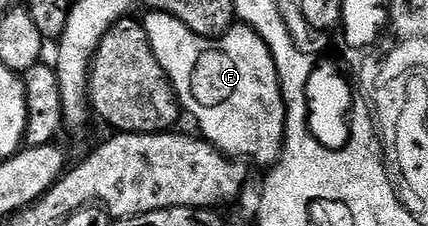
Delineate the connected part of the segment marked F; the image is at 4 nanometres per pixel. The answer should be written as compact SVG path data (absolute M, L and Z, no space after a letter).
M235 24L220 38L201 38L199 34L187 33L186 38L174 38L171 42L152 41L152 52L156 60L170 76L170 85L178 97L181 109L194 117L197 133L221 150L227 158L255 162L269 168L282 154L282 143L286 141L286 102L282 98L282 85L278 82L276 68L270 49L250 26Z

